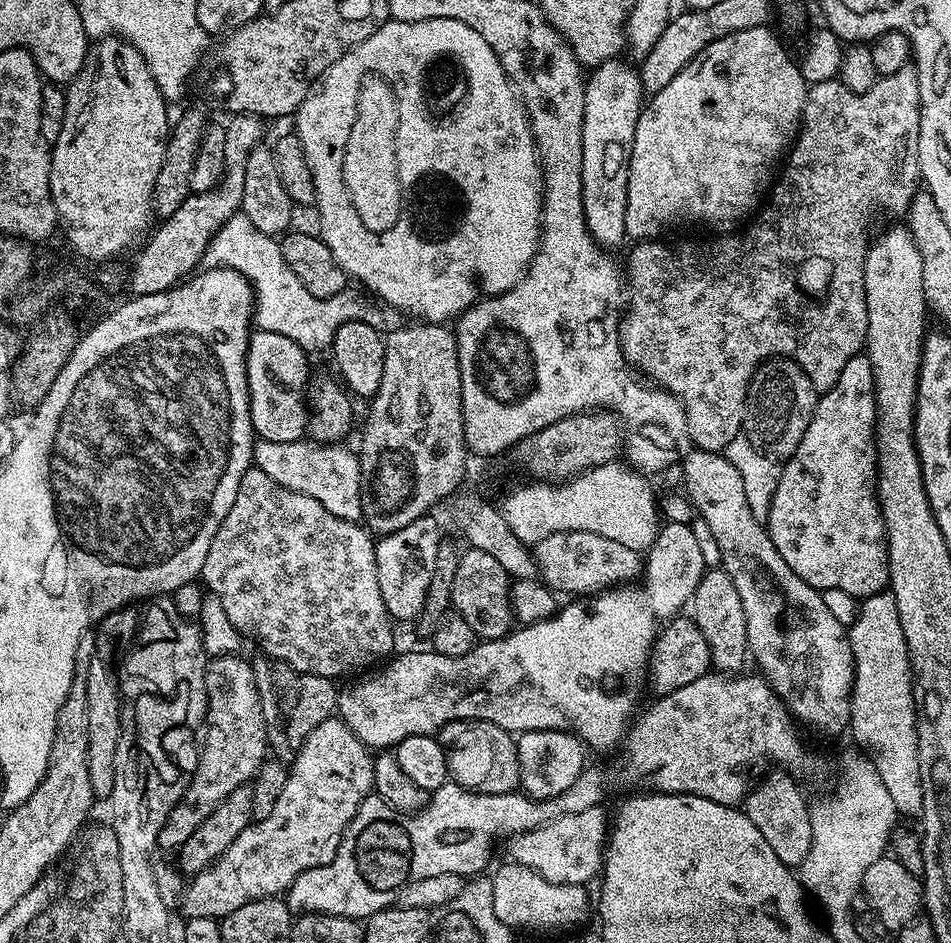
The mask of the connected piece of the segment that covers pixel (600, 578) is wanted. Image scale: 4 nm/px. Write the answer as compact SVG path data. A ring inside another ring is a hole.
M586 530L550 534L536 543L534 555L543 583L557 594L572 592L568 594L576 598L631 585L635 581L632 579L635 576L637 579L642 572L641 553L630 550L630 546L622 546L622 542L614 542L610 538L602 538L602 534L590 534Z

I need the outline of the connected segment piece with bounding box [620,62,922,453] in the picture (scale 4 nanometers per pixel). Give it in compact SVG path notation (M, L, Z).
M910 62L902 66L898 74L877 78L874 86L870 86L870 90L865 92L850 90L838 78L818 82L807 89L799 131L783 161L782 171L770 189L766 203L743 231L739 234L717 235L712 238L716 240L709 242L708 248L703 248L700 244L684 244L681 248L671 248L670 245L663 244L663 239L660 238L642 240L631 245L633 248L628 256L628 268L626 264L626 307L620 322L620 345L624 351L624 358L641 377L649 376L644 378L651 381L655 387L662 388L671 396L675 396L684 405L684 413L688 419L688 435L691 443L699 451L723 453L725 446L735 436L741 435L744 427L744 408L748 405L748 383L752 380L756 367L765 360L783 358L794 361L810 378L817 393L823 394L829 392L838 382L842 366L846 366L850 358L859 356L865 351L868 338L868 311L864 289L864 263L870 243L868 227L871 226L879 208L884 212L907 213L912 199L916 197L922 184L918 158L919 141L920 83L915 63Z

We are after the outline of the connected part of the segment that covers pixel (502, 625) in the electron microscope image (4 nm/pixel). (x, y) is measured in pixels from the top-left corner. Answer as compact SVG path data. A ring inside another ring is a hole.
M469 547L460 552L457 574L454 577L451 607L466 618L470 630L481 640L497 640L514 628L510 603L510 577L501 564L486 550Z

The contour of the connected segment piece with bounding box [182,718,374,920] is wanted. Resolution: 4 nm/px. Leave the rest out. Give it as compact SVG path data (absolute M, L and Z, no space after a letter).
M333 718L322 722L322 726L314 726L312 733L299 745L296 760L290 765L286 786L278 802L274 802L274 810L266 818L246 826L246 830L242 830L242 834L230 842L228 849L212 865L195 873L187 881L182 901L183 915L211 920L226 917L251 900L276 898L287 893L293 882L306 870L332 861L348 823L356 816L358 806L366 797L373 795L373 759L368 745L363 744L343 720Z

